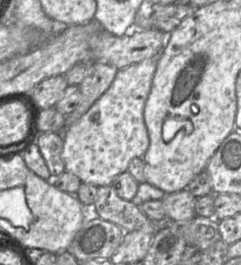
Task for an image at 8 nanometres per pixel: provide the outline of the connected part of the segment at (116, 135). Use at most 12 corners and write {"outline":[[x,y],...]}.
{"outline":[[158,56],[119,69],[63,130],[65,171],[110,186],[149,148]]}

